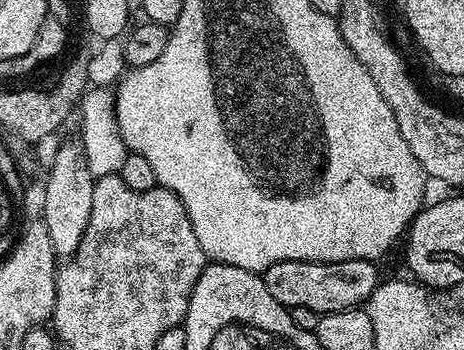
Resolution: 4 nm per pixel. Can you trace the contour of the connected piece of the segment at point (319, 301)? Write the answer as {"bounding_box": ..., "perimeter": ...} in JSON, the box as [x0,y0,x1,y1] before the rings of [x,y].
{"bounding_box":[264,259,379,313],"perimeter":[[[363,259],[346,261],[280,261],[264,271],[267,291],[286,309],[308,307],[311,311],[334,313],[344,309],[356,309],[364,306],[369,296],[377,290],[379,276],[378,266]]]}

